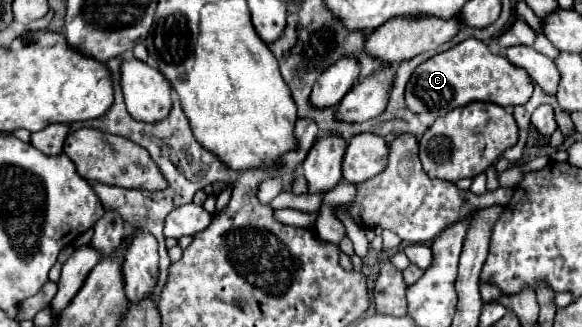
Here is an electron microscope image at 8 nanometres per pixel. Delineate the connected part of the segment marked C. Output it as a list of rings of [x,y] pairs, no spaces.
[[[468,38],[452,46],[450,50],[440,52],[422,62],[414,70],[406,86],[406,106],[416,114],[430,112],[432,116],[444,116],[450,110],[466,106],[468,102],[474,100],[494,102],[498,106],[508,108],[528,102],[530,96],[532,96],[532,80],[528,78],[528,72],[520,70],[518,66],[512,66],[500,54],[492,54],[490,48],[476,38]]]

